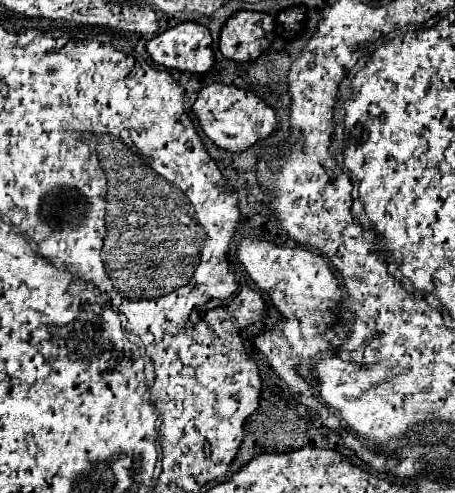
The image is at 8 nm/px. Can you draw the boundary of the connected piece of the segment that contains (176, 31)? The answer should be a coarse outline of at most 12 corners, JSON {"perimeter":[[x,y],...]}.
{"perimeter":[[181,22],[147,42],[153,62],[181,72],[213,66],[211,34]]}

